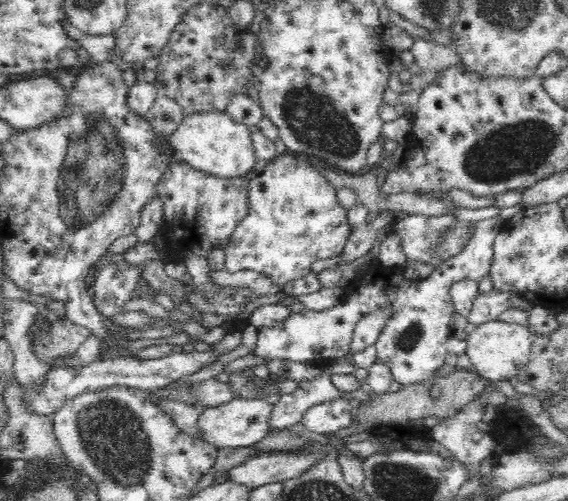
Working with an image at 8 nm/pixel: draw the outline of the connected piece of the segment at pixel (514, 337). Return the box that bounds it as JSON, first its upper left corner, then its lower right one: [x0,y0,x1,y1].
[465,319,534,382]

